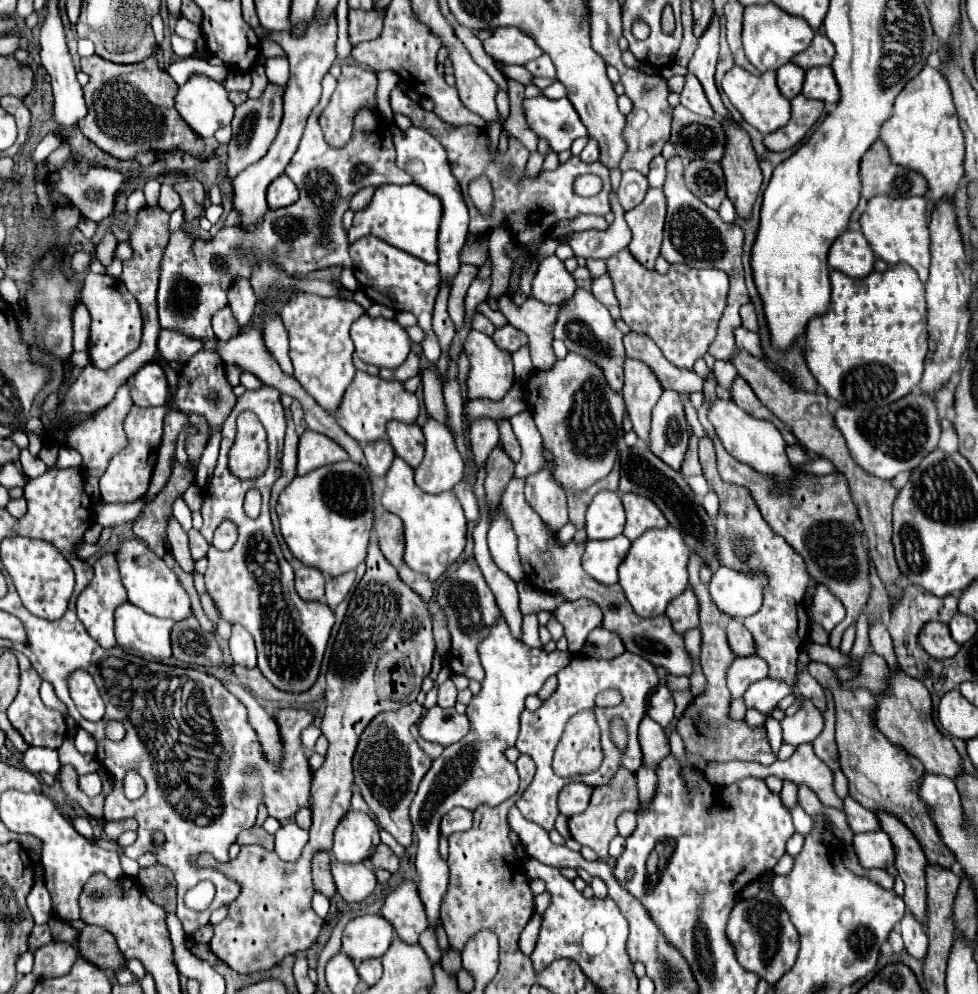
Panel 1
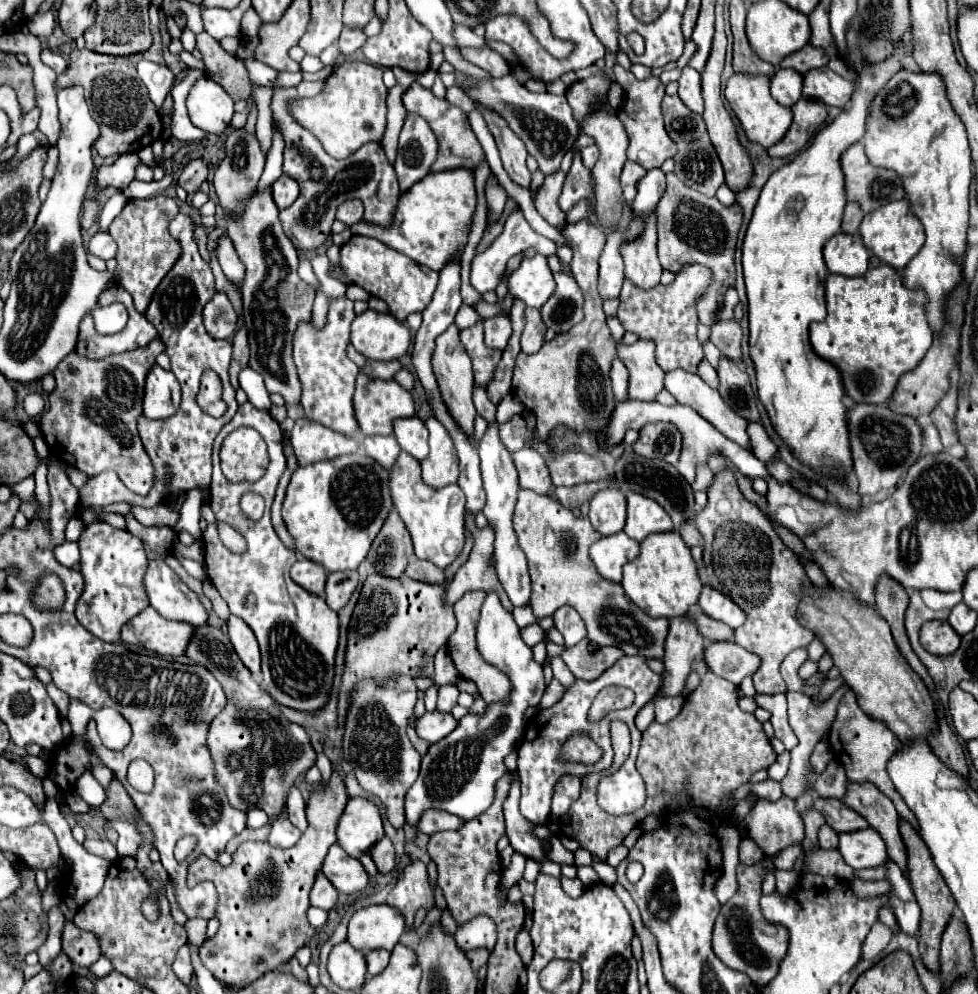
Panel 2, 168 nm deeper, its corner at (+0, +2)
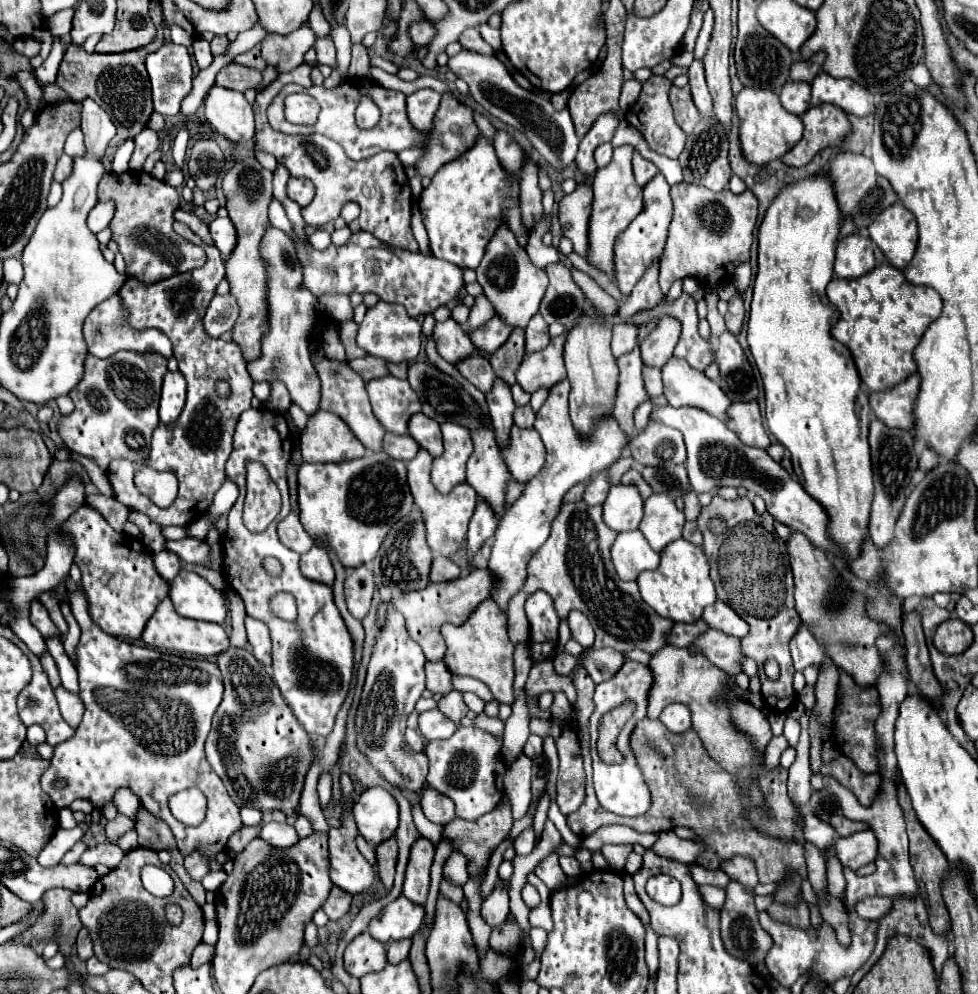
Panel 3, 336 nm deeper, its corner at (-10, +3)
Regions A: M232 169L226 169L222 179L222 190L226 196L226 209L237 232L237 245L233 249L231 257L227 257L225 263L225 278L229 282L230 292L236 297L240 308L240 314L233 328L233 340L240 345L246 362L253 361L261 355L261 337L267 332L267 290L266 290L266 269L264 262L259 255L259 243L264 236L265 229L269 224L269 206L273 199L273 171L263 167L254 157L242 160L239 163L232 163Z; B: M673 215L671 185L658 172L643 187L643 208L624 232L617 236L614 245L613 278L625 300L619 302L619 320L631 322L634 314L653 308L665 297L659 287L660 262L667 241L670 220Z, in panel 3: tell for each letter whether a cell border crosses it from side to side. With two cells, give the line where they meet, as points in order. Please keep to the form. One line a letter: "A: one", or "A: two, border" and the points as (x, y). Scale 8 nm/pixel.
A: one
B: two, border (657, 261), (653, 261), (643, 271), (628, 295)

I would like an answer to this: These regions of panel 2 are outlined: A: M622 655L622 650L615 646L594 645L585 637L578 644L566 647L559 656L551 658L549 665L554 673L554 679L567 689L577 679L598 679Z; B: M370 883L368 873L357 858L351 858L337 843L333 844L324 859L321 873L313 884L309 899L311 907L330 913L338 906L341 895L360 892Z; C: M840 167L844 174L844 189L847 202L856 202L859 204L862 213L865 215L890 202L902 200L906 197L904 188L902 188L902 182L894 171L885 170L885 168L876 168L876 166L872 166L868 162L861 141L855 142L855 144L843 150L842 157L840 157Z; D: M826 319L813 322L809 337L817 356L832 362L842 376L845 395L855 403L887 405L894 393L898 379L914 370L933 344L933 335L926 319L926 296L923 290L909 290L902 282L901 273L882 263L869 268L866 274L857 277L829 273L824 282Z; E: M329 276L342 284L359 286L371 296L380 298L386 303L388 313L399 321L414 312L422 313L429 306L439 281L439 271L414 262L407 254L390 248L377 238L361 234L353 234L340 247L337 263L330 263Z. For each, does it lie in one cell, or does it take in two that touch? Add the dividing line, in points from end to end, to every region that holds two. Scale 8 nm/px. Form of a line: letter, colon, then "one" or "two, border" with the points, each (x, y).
A: two, border (559, 655), (568, 669), (577, 678)
B: two, border (321, 872), (330, 883), (341, 894)
C: one
D: one
E: one

